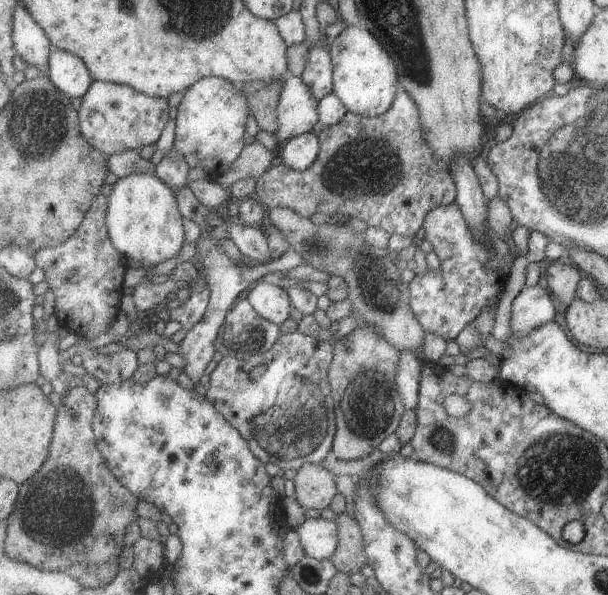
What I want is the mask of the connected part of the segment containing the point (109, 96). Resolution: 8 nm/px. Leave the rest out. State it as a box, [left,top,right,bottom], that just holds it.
[78,81,171,156]

